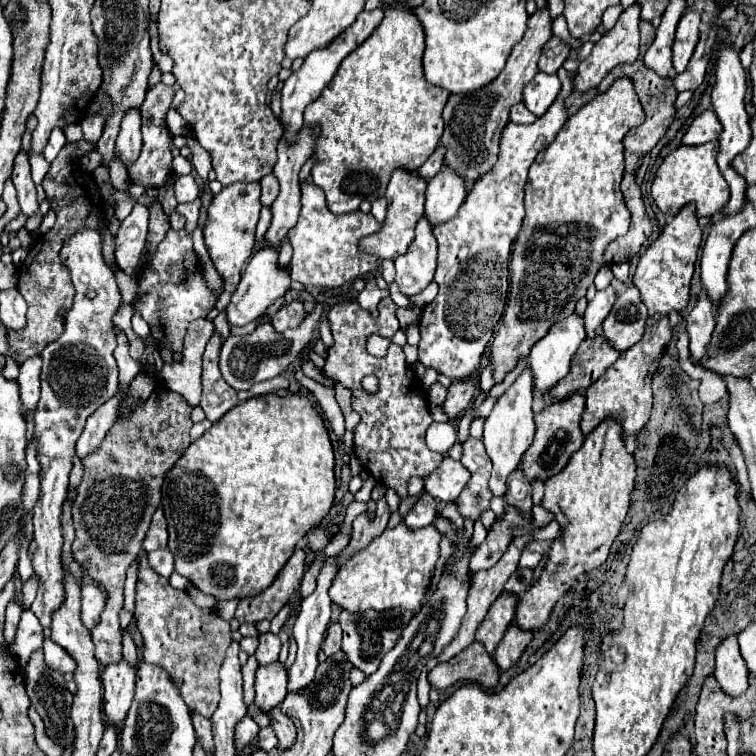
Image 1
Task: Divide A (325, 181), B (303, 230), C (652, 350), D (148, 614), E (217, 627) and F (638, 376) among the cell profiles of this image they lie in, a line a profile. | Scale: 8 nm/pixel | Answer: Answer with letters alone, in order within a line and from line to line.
A
B
C F
D E

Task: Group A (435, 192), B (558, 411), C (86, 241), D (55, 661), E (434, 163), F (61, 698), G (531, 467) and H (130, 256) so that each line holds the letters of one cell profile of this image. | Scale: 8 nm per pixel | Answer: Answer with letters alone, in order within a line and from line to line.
A
B G
C
D
E
F
H

